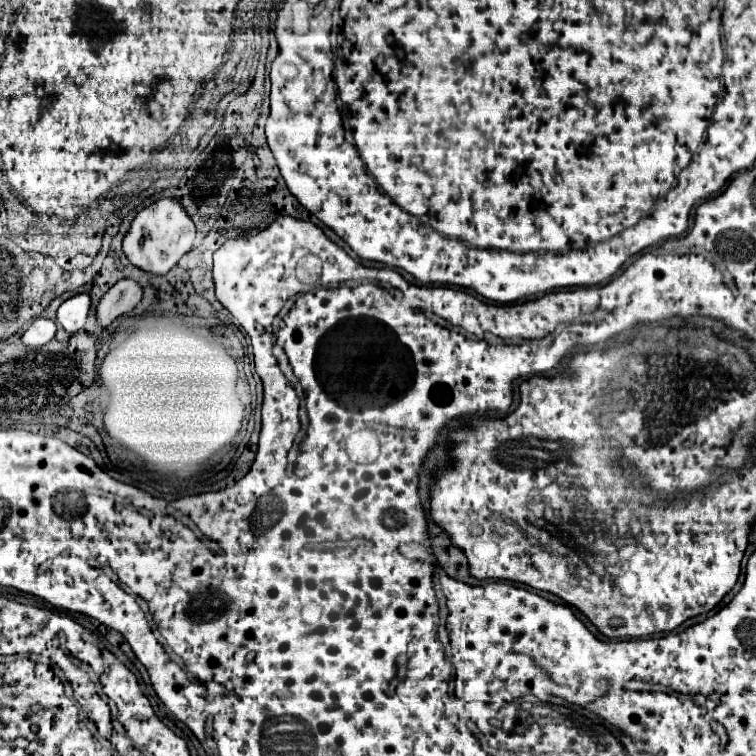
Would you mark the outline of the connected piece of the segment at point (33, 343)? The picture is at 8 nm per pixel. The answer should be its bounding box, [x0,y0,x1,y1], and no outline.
[21,319,57,347]

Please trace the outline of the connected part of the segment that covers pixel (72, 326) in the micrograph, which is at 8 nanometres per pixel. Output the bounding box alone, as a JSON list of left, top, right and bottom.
[55,295,91,333]

